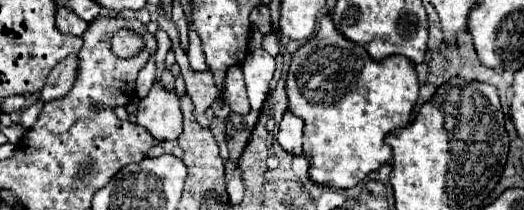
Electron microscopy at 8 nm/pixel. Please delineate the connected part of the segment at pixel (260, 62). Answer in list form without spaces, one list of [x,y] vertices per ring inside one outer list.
[[[257,48],[247,54],[241,68],[245,74],[245,84],[247,84],[251,108],[253,108],[253,112],[259,112],[263,108],[263,102],[267,100],[269,82],[275,72],[275,60],[263,48]]]

